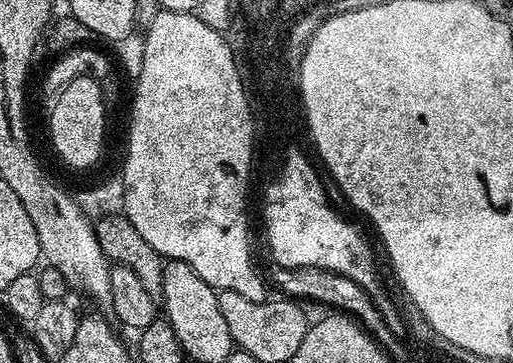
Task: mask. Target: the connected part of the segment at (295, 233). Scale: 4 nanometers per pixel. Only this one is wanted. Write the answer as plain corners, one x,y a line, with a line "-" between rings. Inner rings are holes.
296,156
280,161
281,173
265,188
265,240
273,255
272,263
279,268
315,266
351,278
351,282
358,284
372,298
389,329
395,334
400,333
401,316
377,277
377,264
368,242
355,225
348,224
329,205
329,196
321,181
322,173
313,169
313,163
310,158

